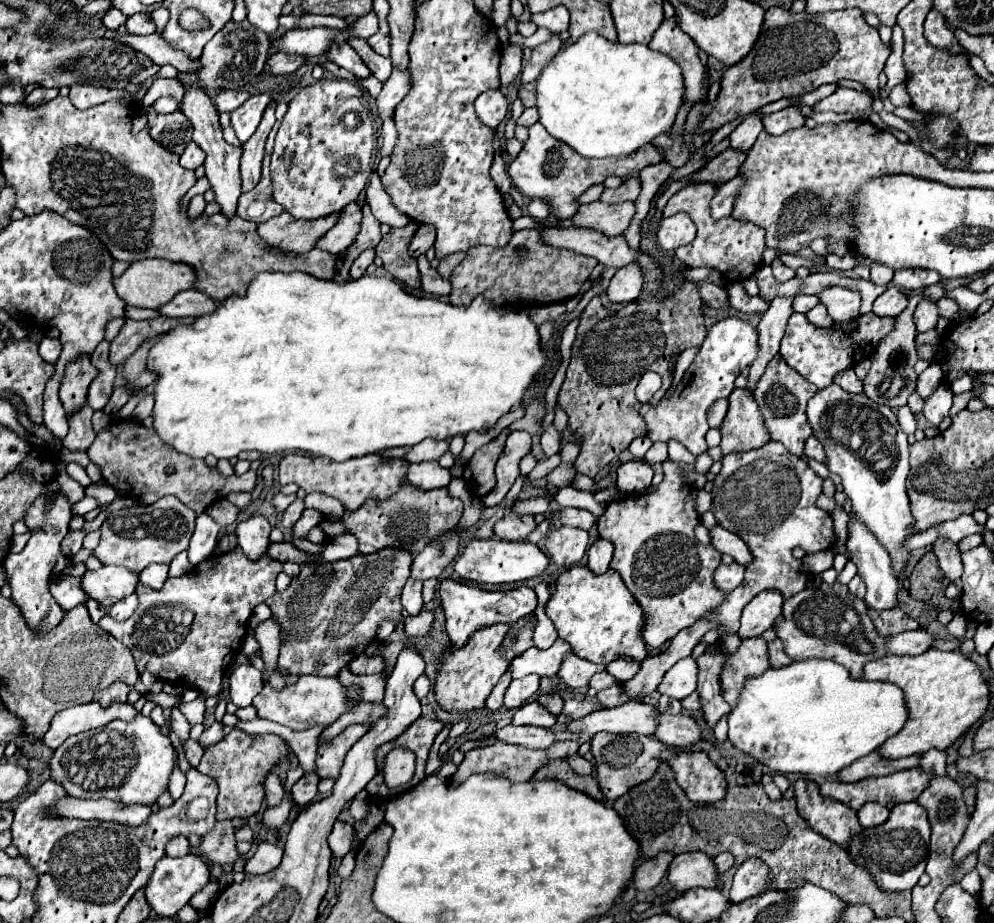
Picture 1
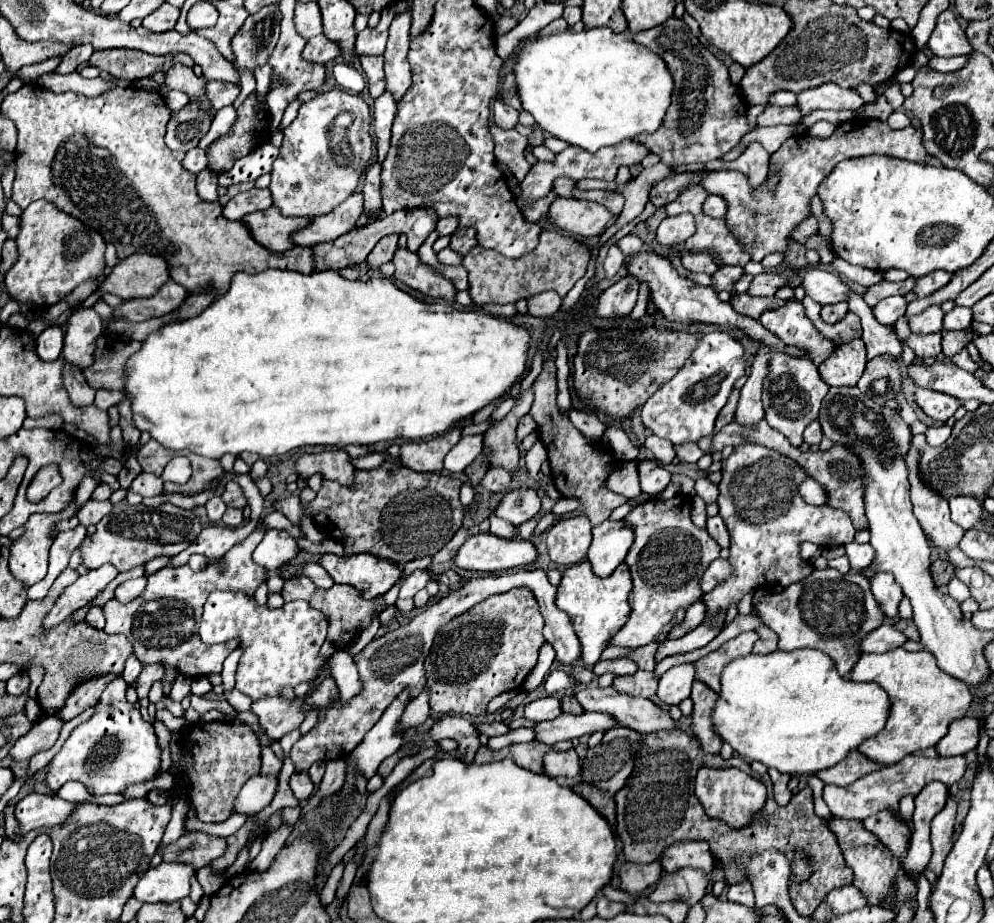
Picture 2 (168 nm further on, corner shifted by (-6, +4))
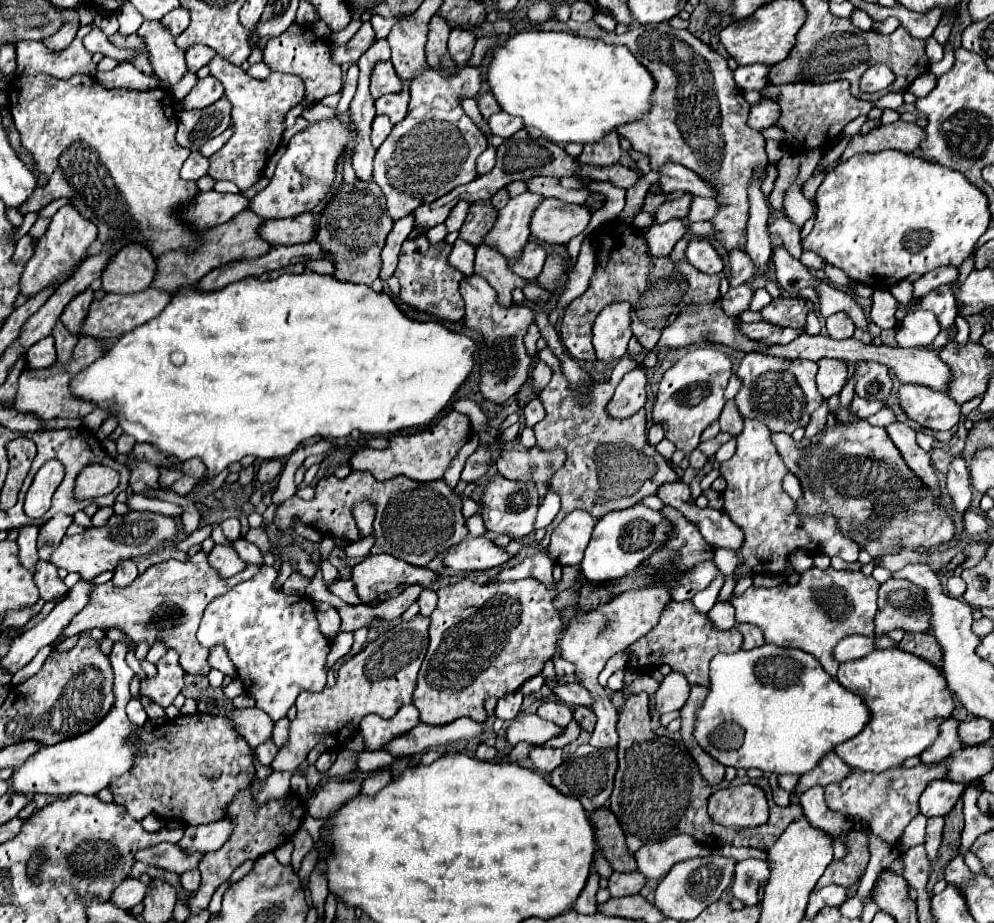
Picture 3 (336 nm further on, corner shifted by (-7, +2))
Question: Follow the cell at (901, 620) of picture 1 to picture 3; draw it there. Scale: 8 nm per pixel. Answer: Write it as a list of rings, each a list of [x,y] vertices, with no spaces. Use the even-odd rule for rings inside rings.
[[[905,633],[905,637],[899,643],[899,649],[919,655],[923,659],[927,659],[929,663],[933,663],[935,667],[941,667],[941,651],[939,651],[939,643],[935,641],[935,637],[931,633]]]

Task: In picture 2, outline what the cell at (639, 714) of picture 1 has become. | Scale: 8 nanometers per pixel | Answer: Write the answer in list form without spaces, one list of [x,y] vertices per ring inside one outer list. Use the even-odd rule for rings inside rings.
[[[562,713],[558,719],[536,723],[534,733],[536,741],[554,745],[558,741],[576,739],[582,735],[590,735],[594,731],[608,731],[612,727],[616,727],[616,721],[606,713],[582,713],[582,715]]]

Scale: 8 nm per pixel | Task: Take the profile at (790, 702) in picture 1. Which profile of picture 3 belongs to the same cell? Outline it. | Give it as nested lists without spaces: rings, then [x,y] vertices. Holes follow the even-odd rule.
[[[767,643],[751,651],[741,649],[739,653],[719,653],[713,657],[711,687],[695,719],[695,739],[699,739],[699,745],[723,765],[731,765],[735,769],[757,767],[779,775],[803,775],[815,769],[839,743],[859,735],[869,721],[869,705],[859,695],[845,689],[837,679],[827,675],[815,657],[801,649],[783,649]]]

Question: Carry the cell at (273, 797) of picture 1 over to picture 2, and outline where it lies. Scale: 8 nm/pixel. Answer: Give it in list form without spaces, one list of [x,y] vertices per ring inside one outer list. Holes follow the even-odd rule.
[[[262,747],[262,771],[264,775],[268,773],[278,773],[278,769],[282,767],[282,761],[272,753],[270,747]]]

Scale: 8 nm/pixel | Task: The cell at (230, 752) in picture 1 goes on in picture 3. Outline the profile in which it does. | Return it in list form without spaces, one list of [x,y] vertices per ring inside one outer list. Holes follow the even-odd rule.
[[[209,713],[179,715],[153,731],[139,729],[139,733],[145,741],[143,753],[135,757],[131,773],[109,785],[115,803],[125,805],[137,821],[149,813],[159,817],[165,813],[167,819],[177,821],[183,817],[187,825],[219,821],[235,795],[255,779],[253,751],[227,717]]]

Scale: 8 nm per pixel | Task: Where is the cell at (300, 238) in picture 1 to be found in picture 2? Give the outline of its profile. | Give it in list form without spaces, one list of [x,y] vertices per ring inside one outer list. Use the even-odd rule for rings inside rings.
[[[270,207],[266,211],[256,211],[246,215],[244,223],[250,227],[250,233],[254,235],[254,239],[258,239],[258,243],[262,243],[262,247],[266,247],[268,251],[274,253],[282,253],[288,251],[290,247],[294,247],[294,243],[290,241],[290,235],[302,227],[306,227],[310,223],[310,219],[306,217],[284,217],[276,207]]]

